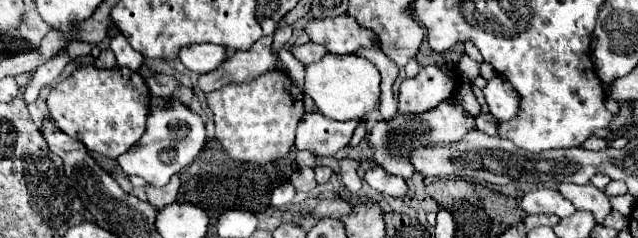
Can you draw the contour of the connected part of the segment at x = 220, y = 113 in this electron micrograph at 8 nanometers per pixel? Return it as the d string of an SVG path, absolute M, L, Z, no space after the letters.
M279 70L263 74L263 76L259 76L251 82L227 84L221 90L209 92L207 94L207 104L209 104L209 108L213 112L213 120L215 120L215 140L219 140L225 154L233 160L265 164L265 162L271 162L271 160L285 158L289 154L291 146L293 146L295 128L305 114L301 100L303 100L303 94L293 86L291 78L283 72L279 72Z

